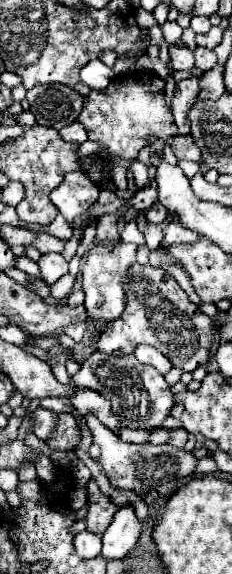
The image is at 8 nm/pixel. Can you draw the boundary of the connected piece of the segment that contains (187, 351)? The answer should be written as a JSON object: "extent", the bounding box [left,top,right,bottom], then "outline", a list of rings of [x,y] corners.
{"extent":[96,264,212,372],"outline":[[[132,264],[124,278],[126,308],[120,318],[106,324],[96,348],[104,354],[128,356],[140,344],[158,348],[176,368],[192,372],[208,360],[208,348],[212,344],[212,320],[202,314],[184,294],[172,276],[164,268],[150,264]]]}

